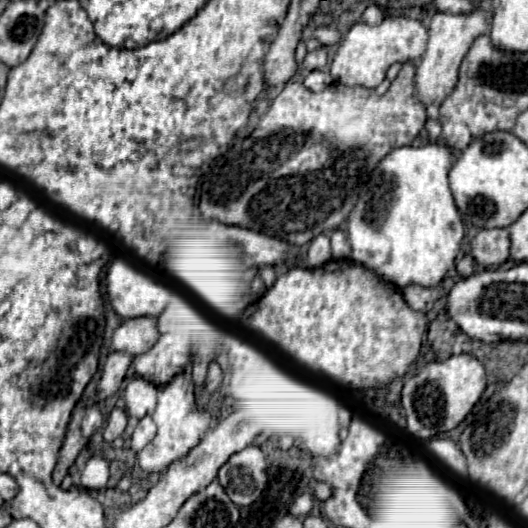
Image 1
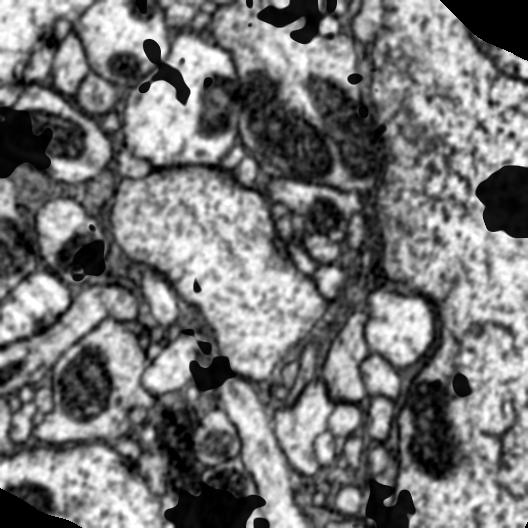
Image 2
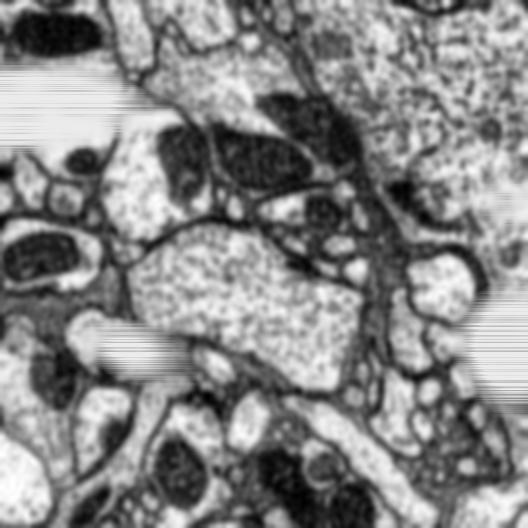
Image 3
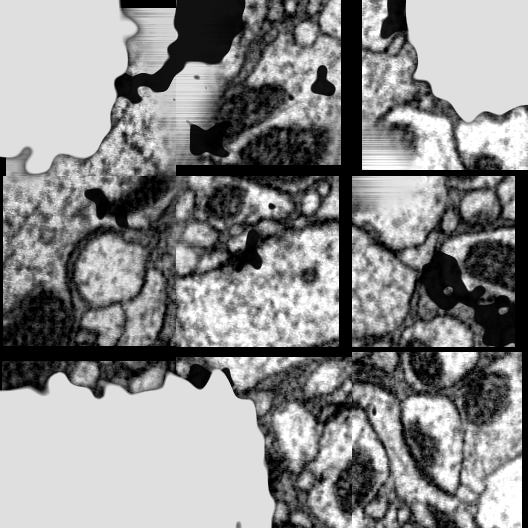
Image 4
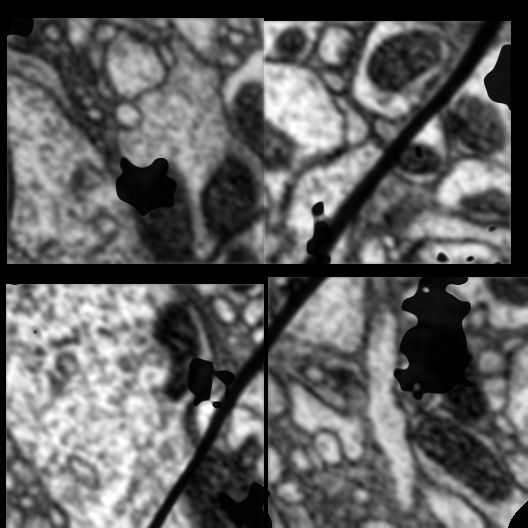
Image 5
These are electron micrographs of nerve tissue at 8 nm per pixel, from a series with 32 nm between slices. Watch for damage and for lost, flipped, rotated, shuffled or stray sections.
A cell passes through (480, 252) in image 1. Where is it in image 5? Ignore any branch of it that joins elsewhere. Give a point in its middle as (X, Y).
(335, 44)

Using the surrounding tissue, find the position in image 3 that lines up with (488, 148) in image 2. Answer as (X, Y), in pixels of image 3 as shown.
(446, 86)

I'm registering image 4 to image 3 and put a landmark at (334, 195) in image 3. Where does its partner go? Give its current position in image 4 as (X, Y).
(211, 186)

